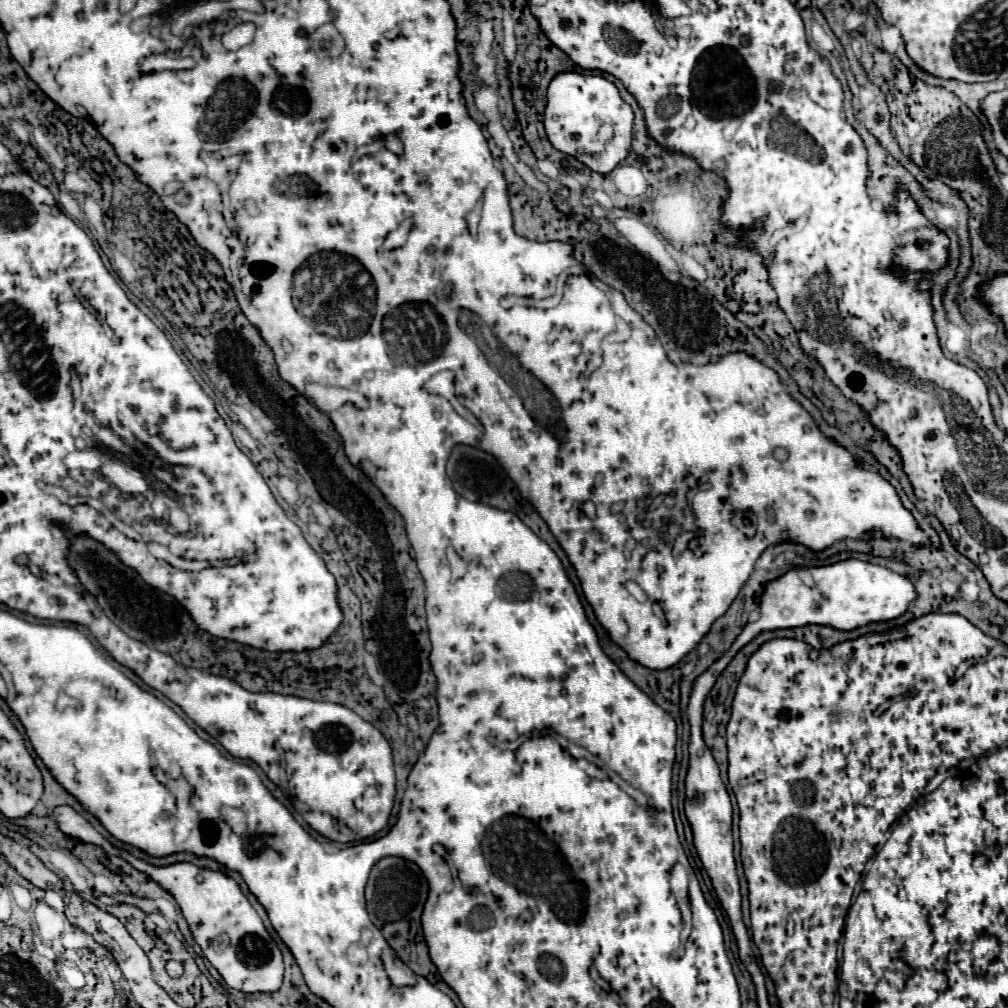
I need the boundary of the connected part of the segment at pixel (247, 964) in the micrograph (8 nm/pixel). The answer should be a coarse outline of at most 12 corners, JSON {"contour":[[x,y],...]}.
{"contour":[[192,863],[134,869],[178,901],[228,987],[274,993],[282,953],[234,879]]}

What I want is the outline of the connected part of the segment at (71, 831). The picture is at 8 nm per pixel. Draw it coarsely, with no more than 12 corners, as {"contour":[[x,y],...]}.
{"contour":[[56,807],[54,819],[64,835],[122,855],[72,807]]}

